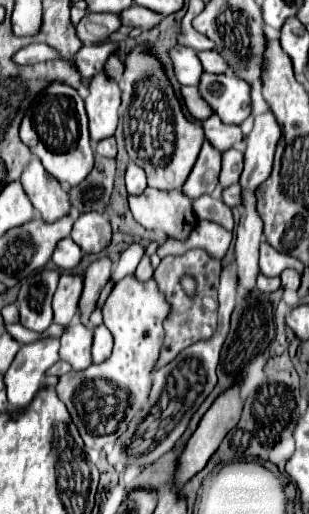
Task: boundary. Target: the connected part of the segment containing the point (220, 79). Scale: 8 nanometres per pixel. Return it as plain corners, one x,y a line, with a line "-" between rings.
205,73
199,91
223,123
241,125
251,115
251,85
231,73

